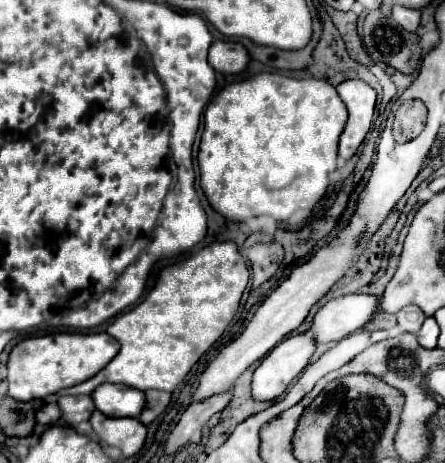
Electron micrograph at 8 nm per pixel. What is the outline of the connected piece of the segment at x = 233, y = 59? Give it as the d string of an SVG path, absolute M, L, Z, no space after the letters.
M216 40L210 46L208 52L208 62L214 70L226 72L226 74L238 74L246 68L250 56L246 48L240 42L226 42L226 40Z

